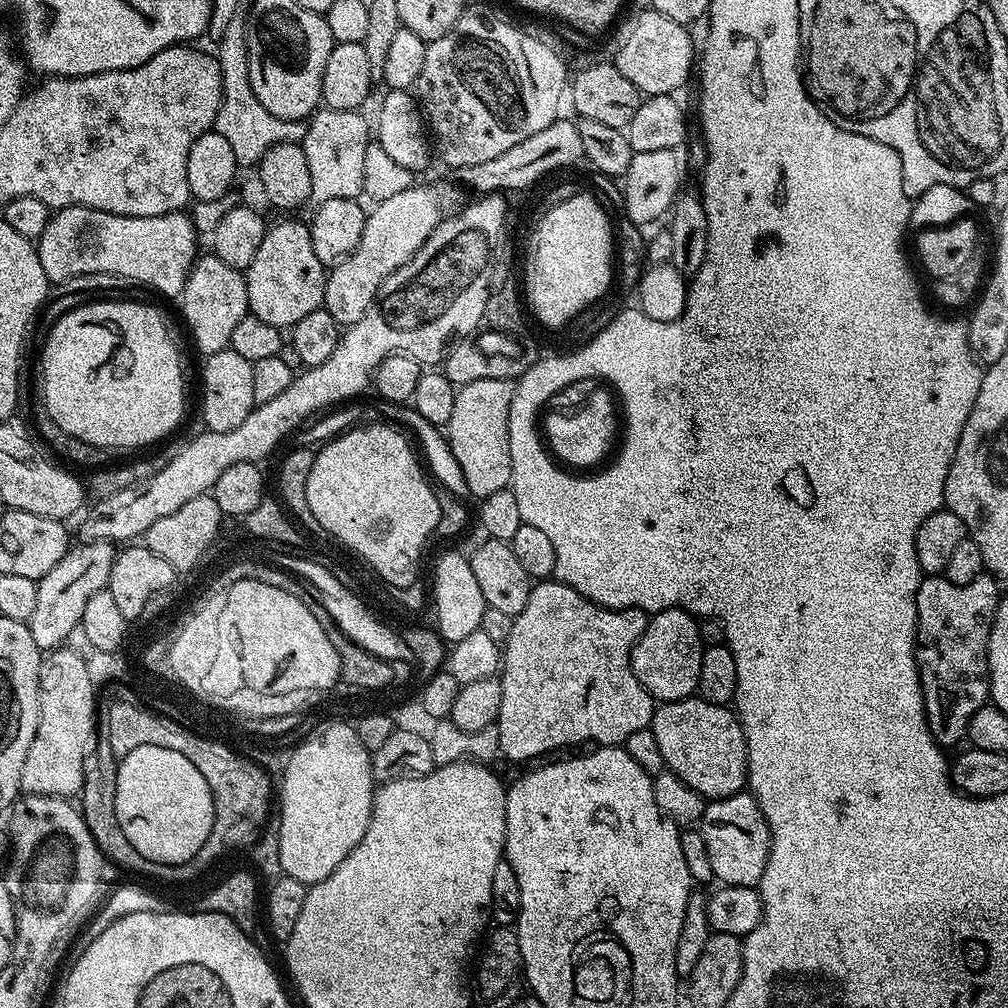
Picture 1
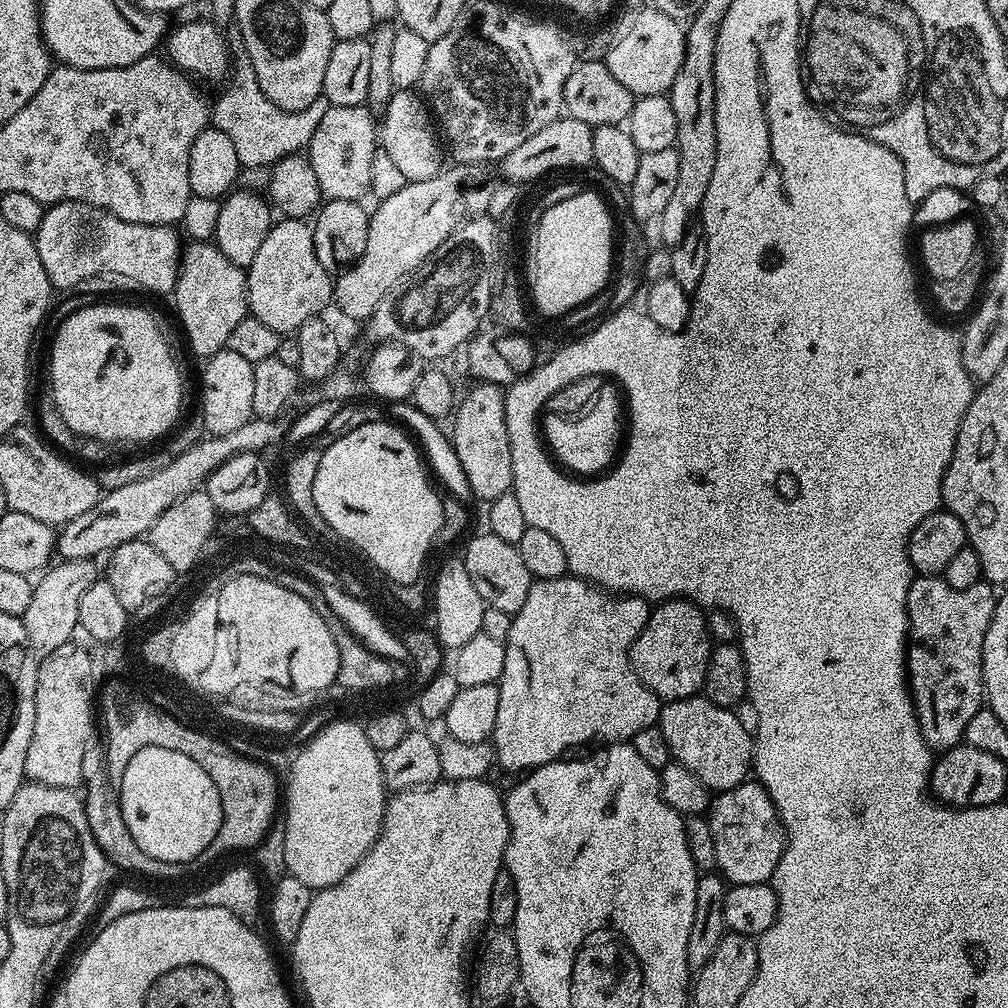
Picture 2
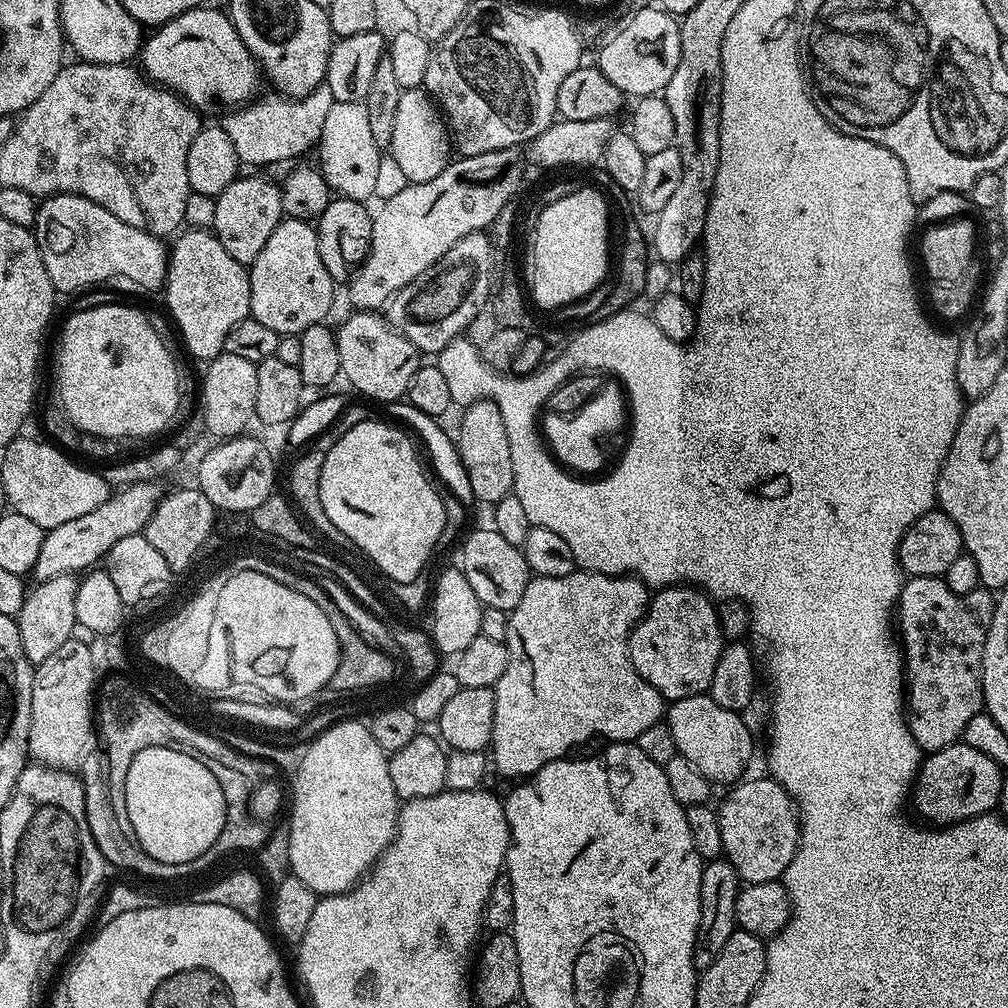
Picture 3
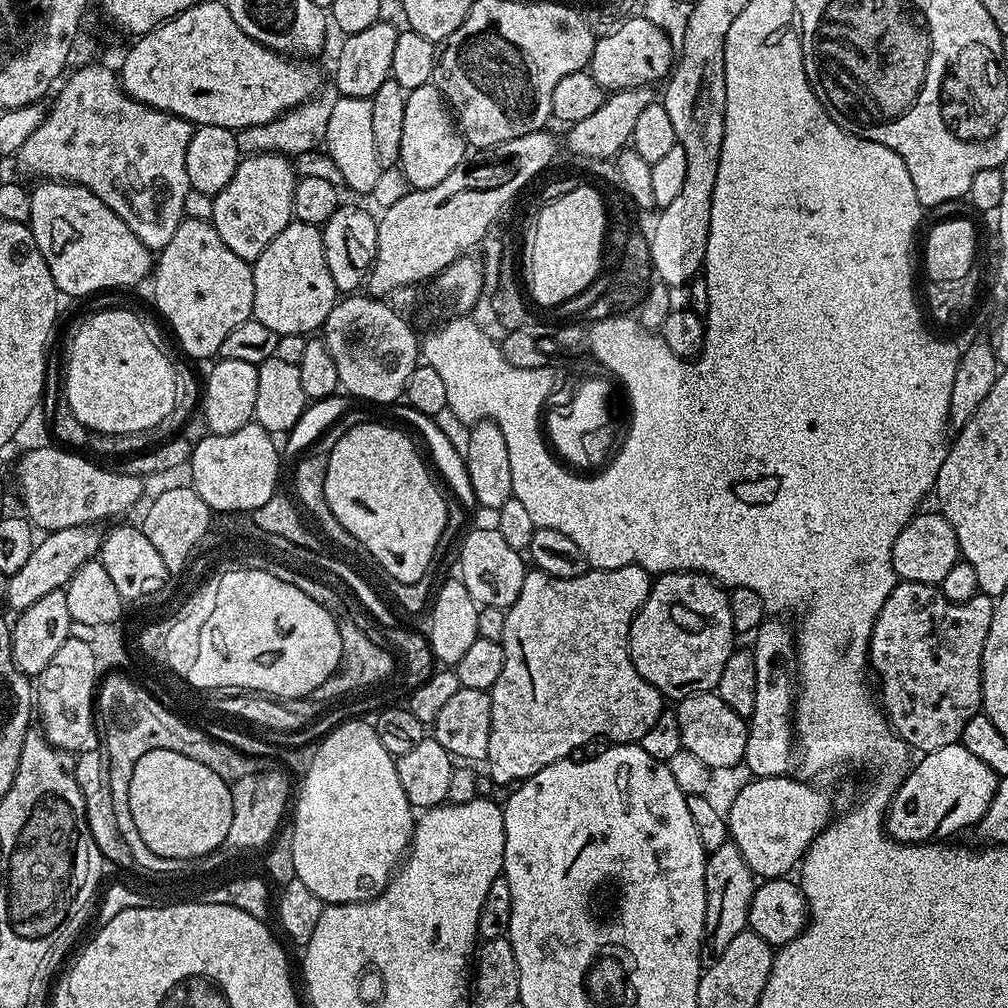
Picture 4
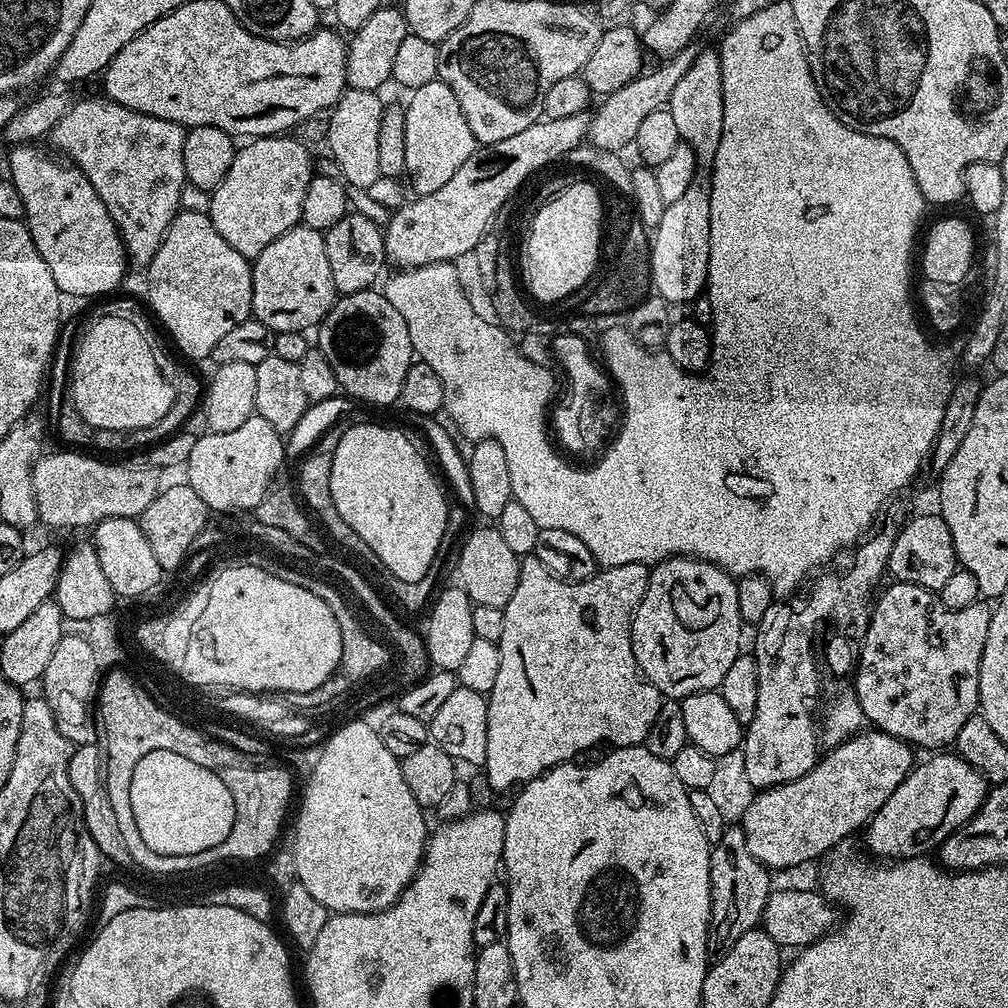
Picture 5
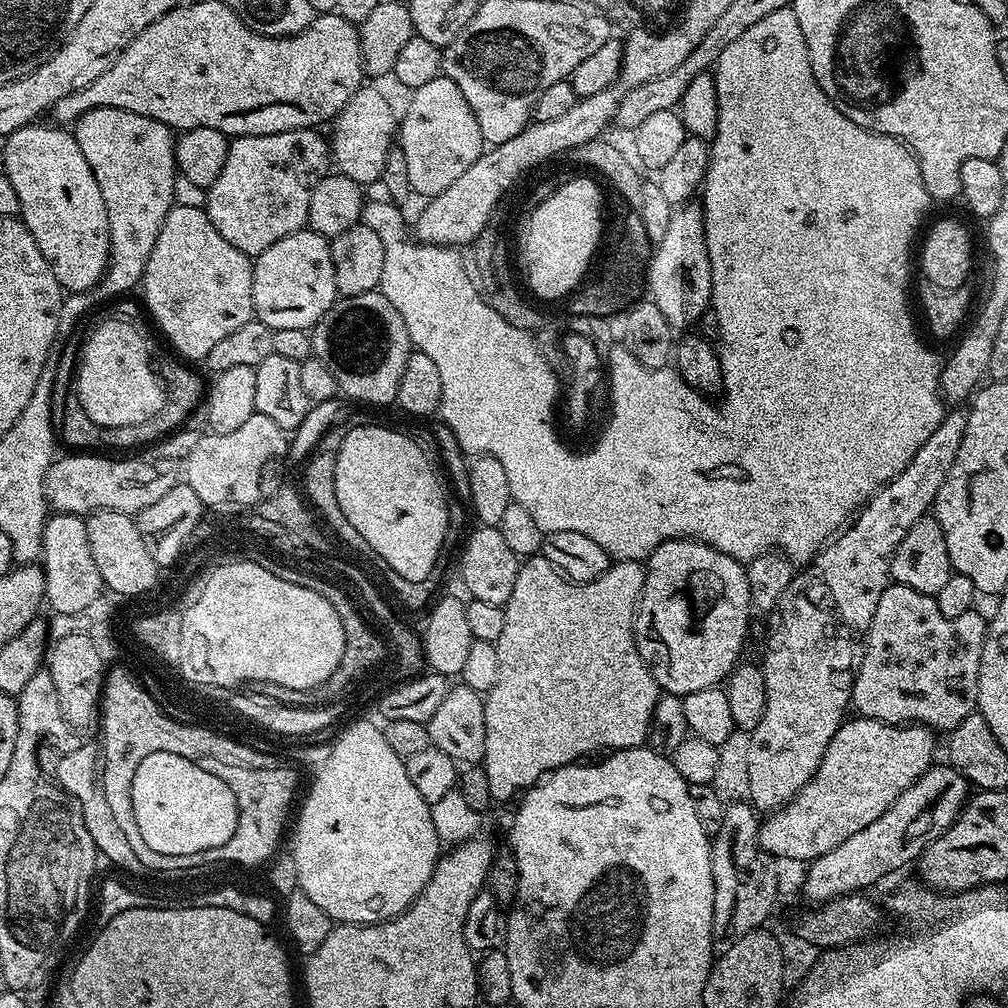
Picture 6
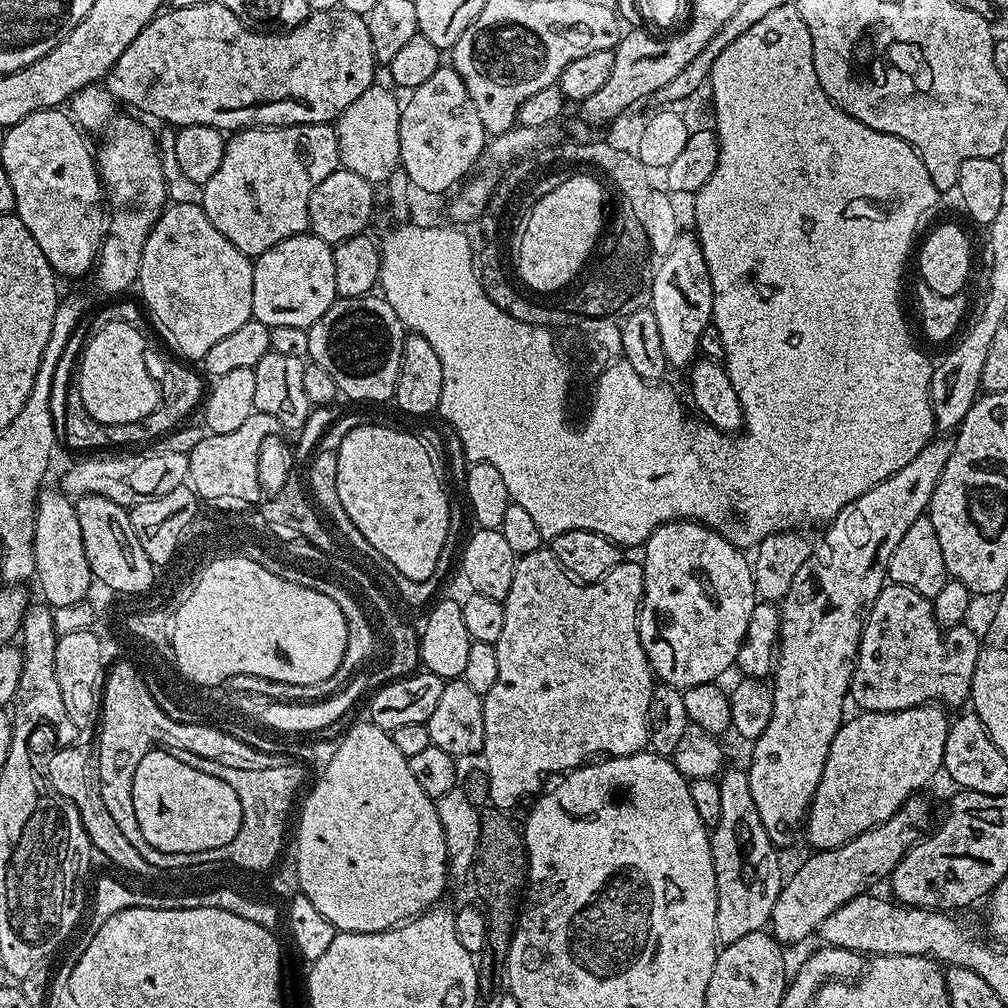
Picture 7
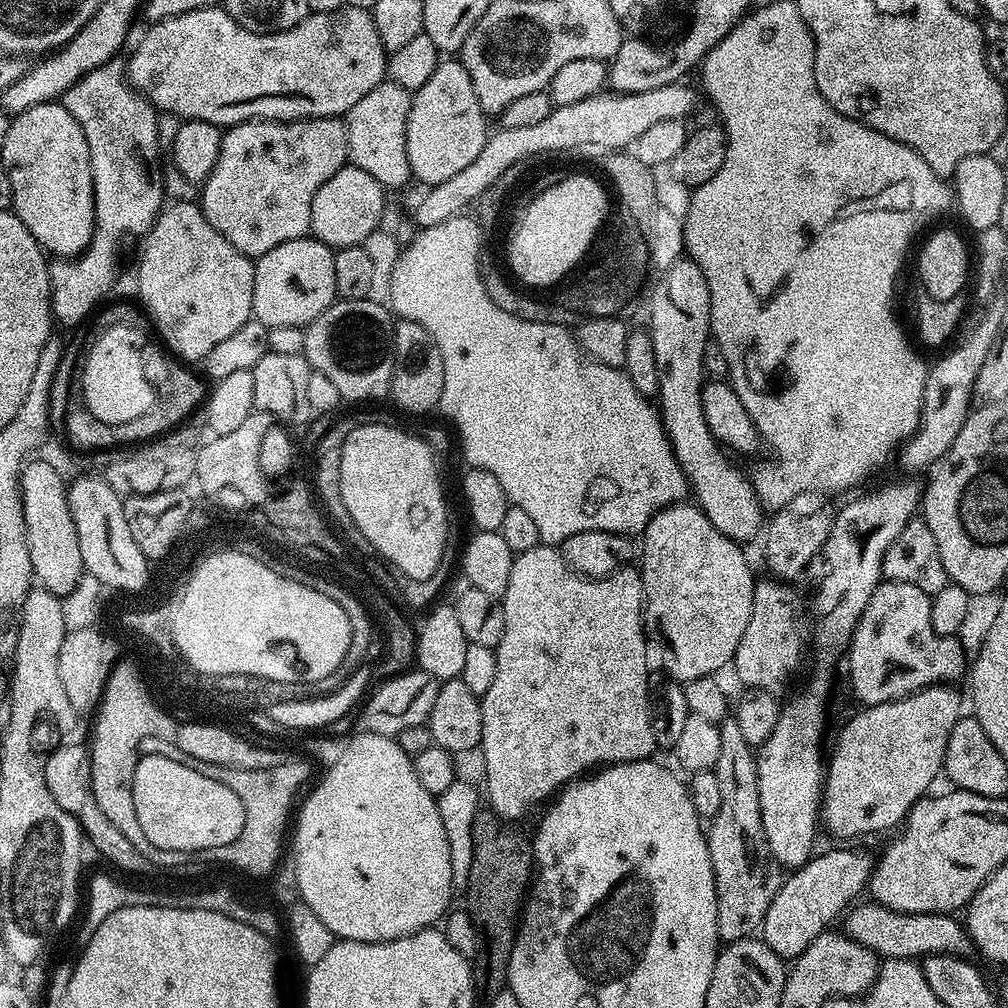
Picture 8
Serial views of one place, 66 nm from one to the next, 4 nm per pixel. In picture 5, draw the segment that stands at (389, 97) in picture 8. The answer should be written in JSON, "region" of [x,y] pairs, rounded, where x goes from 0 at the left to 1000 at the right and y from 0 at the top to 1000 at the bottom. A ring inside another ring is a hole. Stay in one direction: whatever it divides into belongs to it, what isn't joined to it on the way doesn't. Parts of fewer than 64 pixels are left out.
{"region":[[[342,86],[332,107],[328,108],[327,114],[324,116],[326,119],[323,119],[323,142],[325,141],[325,147],[329,150],[334,165],[337,166],[338,172],[336,171],[336,174],[339,176],[340,182],[350,187],[364,188],[377,176],[375,167],[375,129],[378,128],[379,115],[383,106],[382,100],[377,100],[377,97],[374,92],[367,89]]]}

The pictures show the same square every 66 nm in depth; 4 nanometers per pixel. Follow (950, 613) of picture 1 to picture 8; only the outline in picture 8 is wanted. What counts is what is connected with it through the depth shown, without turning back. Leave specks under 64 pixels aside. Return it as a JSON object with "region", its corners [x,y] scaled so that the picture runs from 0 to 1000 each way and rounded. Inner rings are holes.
{"region":[[[877,575],[867,585],[851,621],[845,627],[845,637],[839,644],[839,655],[841,651],[841,671],[845,674],[845,687],[854,695],[854,699],[878,698],[881,694],[893,694],[896,690],[902,690],[905,687],[913,687],[917,683],[924,683],[926,679],[943,680],[944,675],[948,675],[952,670],[957,670],[958,664],[962,659],[962,651],[956,648],[956,643],[951,639],[948,631],[932,631],[923,617],[923,601],[925,600],[925,591],[920,587],[911,585],[911,581],[903,581],[903,577],[887,577],[886,575]]]}

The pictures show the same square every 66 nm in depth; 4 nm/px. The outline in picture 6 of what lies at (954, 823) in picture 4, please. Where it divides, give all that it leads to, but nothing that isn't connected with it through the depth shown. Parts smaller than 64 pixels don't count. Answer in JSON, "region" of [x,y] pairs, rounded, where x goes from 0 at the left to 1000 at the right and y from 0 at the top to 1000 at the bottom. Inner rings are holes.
{"region":[[[937,756],[926,757],[925,761],[919,763],[902,782],[895,784],[895,788],[881,801],[879,808],[875,808],[875,812],[867,812],[863,819],[858,819],[856,823],[851,823],[851,827],[839,831],[835,839],[827,839],[827,843],[815,847],[801,858],[802,866],[798,869],[799,891],[806,893],[802,895],[807,898],[812,898],[818,897],[821,893],[830,893],[832,889],[853,887],[861,883],[857,881],[871,876],[876,869],[899,860],[904,853],[905,856],[912,854],[913,848],[952,811],[961,790],[960,773],[949,762]]]}

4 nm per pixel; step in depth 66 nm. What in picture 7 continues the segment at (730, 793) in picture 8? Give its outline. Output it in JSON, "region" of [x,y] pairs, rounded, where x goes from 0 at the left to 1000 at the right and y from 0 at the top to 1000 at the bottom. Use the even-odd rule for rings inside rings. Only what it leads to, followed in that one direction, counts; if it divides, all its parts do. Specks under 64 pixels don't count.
{"region":[[[719,761],[712,777],[716,788],[716,808],[712,808],[704,832],[712,891],[710,932],[715,938],[720,938],[732,935],[732,931],[739,927],[763,920],[768,895],[772,895],[776,880],[776,868],[771,838],[762,830],[756,812],[752,812],[752,800],[748,800],[748,791],[744,788],[741,765],[737,761]]]}

